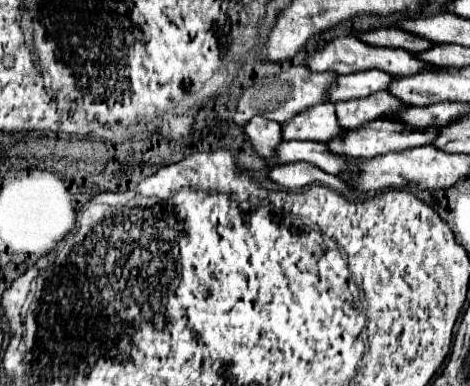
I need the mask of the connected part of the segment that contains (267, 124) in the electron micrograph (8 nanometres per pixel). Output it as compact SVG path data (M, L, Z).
M254 117L244 125L244 135L264 159L274 159L282 141L282 125L266 117Z

